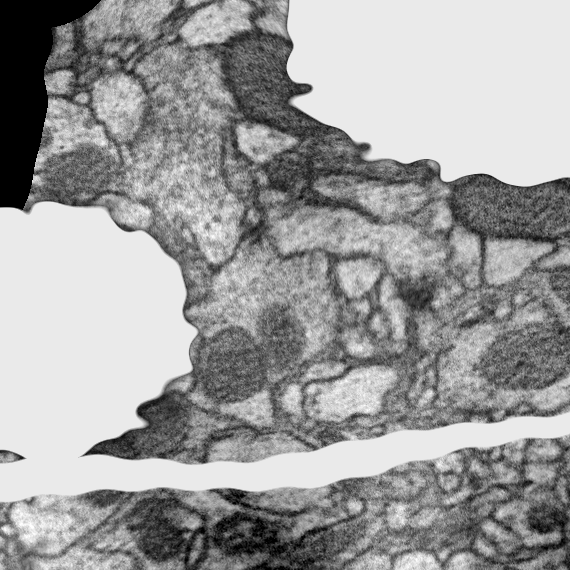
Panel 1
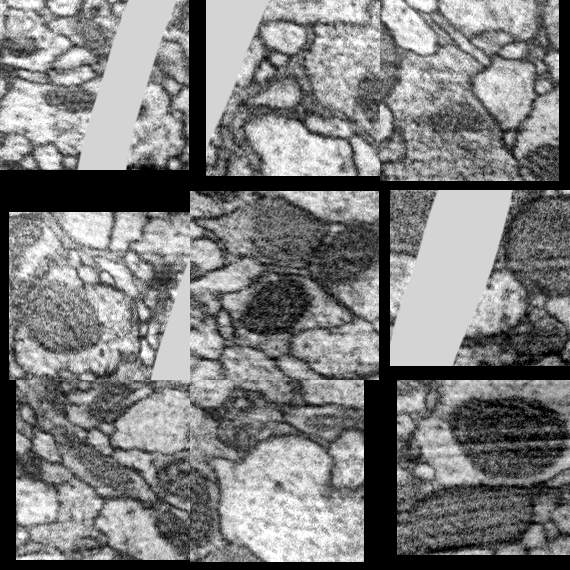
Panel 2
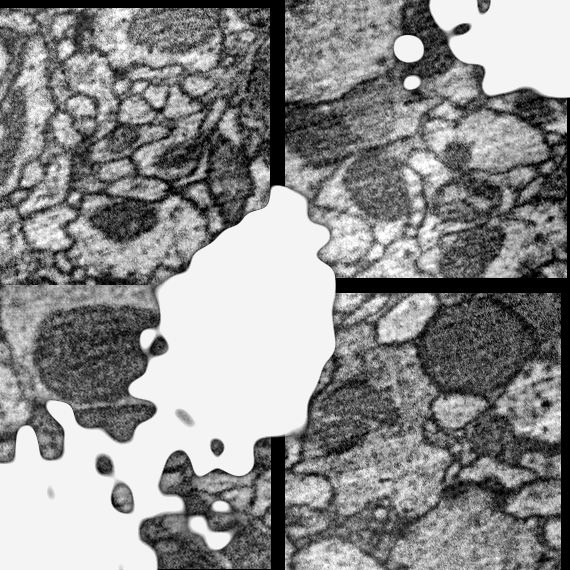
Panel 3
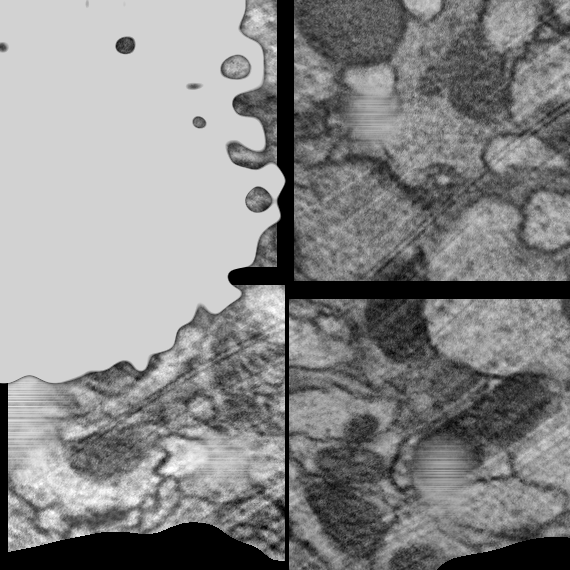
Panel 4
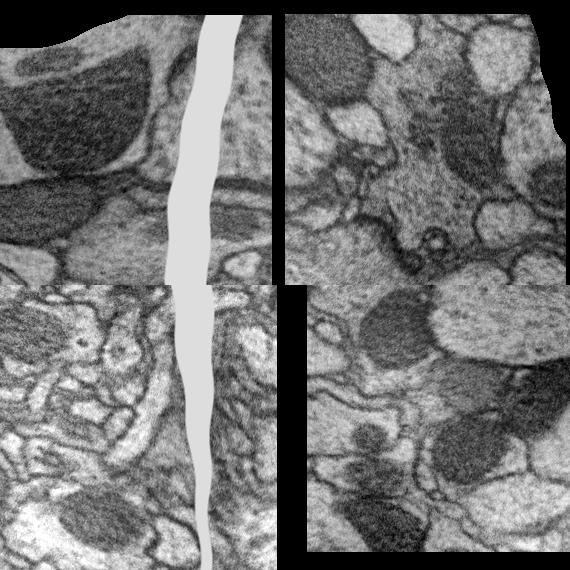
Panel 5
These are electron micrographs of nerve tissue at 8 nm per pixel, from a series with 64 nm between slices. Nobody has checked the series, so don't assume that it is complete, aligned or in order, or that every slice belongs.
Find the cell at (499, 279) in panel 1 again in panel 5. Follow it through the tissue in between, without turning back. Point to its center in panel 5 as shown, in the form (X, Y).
(33, 265)

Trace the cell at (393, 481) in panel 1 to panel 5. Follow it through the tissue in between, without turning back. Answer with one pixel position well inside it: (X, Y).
(349, 394)

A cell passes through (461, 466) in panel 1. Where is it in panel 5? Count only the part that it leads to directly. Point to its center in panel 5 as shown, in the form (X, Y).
(129, 390)

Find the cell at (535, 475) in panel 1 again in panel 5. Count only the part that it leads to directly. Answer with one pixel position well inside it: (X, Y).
(37, 397)

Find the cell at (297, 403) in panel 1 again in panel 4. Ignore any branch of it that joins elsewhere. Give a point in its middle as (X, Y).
(333, 327)

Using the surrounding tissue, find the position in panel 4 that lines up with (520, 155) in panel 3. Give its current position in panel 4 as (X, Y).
(300, 423)

